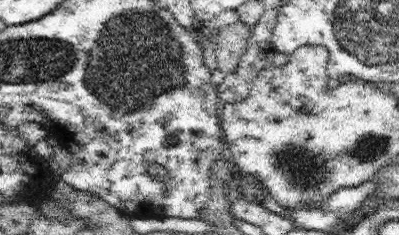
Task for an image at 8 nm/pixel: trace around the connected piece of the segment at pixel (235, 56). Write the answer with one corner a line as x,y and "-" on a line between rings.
240,21
216,30
212,41
217,68
226,74
235,71
250,36
250,26

